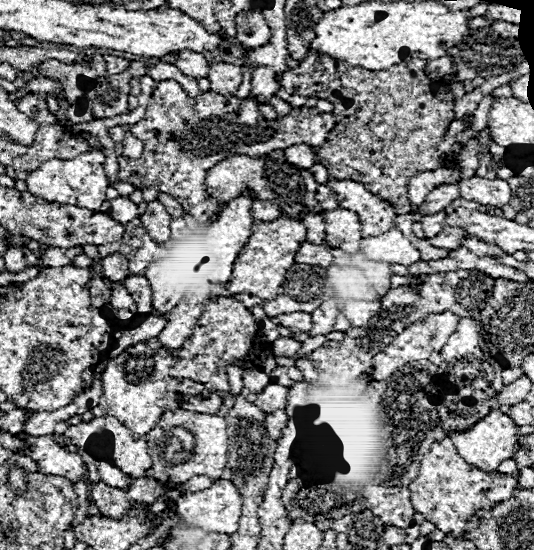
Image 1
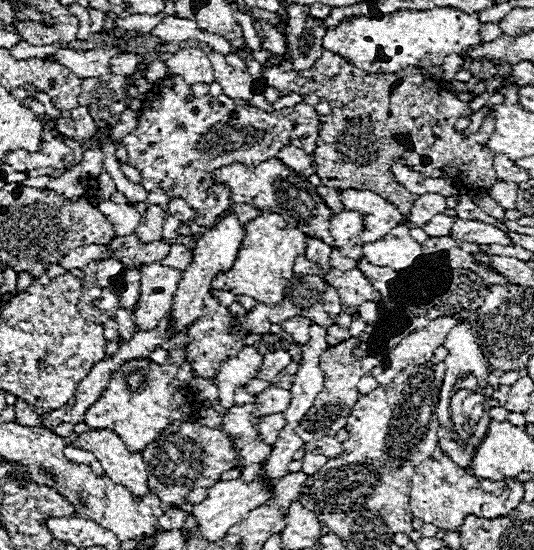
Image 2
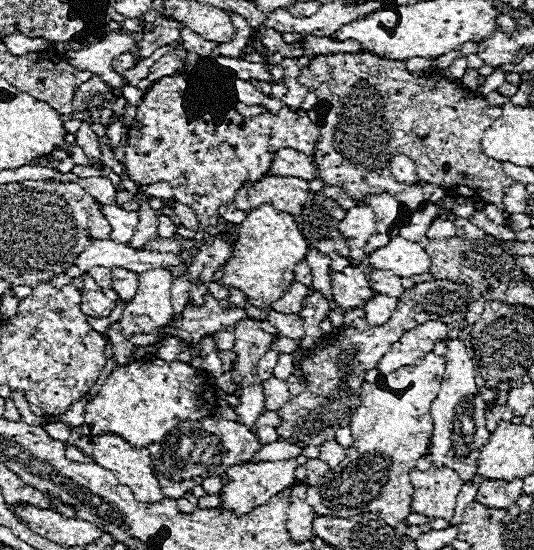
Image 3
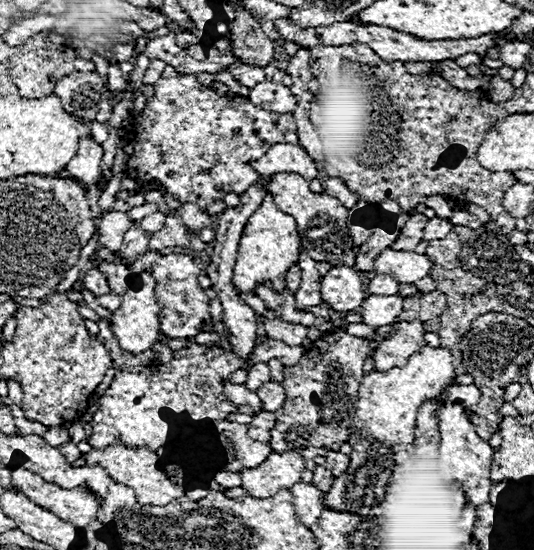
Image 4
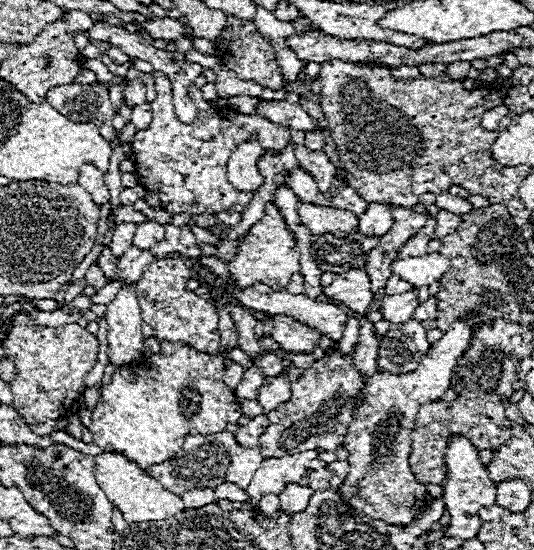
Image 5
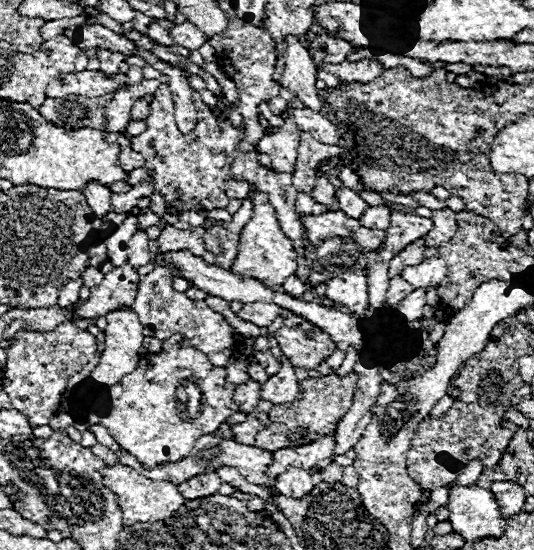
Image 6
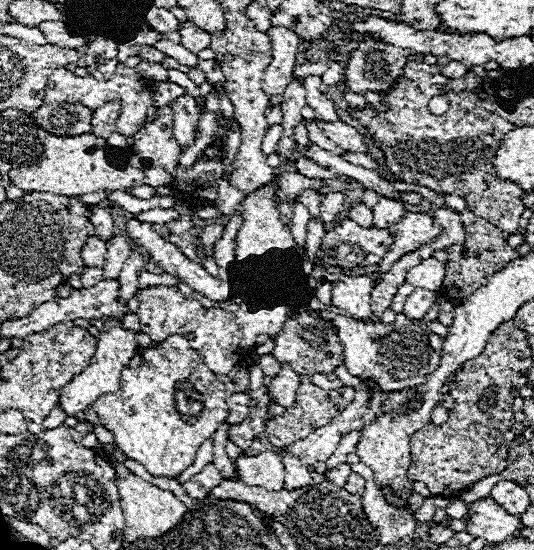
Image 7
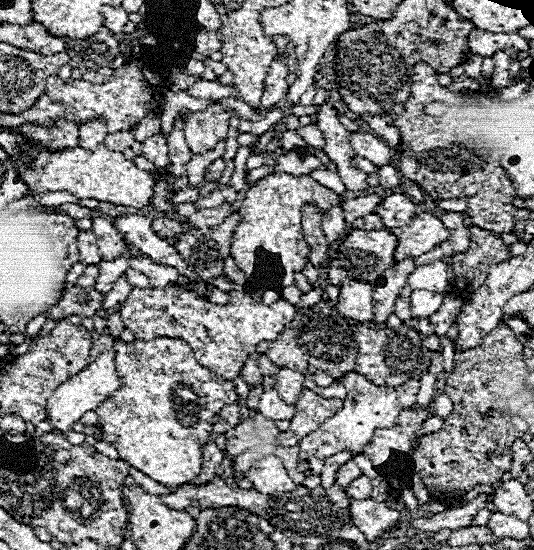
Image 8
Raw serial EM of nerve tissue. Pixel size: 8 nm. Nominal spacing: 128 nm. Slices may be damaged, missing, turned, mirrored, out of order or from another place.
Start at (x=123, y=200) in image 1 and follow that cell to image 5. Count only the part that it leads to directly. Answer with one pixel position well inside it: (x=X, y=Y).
(x=124, y=235)

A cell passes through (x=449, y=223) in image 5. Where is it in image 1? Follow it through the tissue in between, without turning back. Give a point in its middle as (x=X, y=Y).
(x=432, y=226)

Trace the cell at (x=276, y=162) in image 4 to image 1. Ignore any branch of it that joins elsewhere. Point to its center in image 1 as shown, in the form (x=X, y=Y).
(x=302, y=156)

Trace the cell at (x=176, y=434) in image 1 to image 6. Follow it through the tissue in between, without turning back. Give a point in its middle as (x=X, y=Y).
(x=212, y=453)

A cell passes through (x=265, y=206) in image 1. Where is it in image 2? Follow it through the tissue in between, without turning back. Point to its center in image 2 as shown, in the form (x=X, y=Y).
(x=244, y=212)

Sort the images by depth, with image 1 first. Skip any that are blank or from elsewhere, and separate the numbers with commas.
1, 2, 3, 4, 5, 6, 7, 8

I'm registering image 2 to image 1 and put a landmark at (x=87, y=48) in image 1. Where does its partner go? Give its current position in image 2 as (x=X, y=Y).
(x=87, y=49)

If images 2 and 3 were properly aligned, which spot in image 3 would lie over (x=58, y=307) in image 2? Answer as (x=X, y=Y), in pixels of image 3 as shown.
(x=60, y=306)

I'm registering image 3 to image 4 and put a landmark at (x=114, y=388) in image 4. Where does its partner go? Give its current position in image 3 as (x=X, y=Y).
(x=109, y=384)

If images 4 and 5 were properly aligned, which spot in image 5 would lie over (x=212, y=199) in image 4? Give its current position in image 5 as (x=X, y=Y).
(x=213, y=211)

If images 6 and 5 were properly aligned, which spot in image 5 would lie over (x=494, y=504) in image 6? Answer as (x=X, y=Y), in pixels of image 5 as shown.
(x=502, y=503)

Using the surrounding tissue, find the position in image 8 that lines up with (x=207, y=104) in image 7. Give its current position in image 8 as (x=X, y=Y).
(x=207, y=104)

